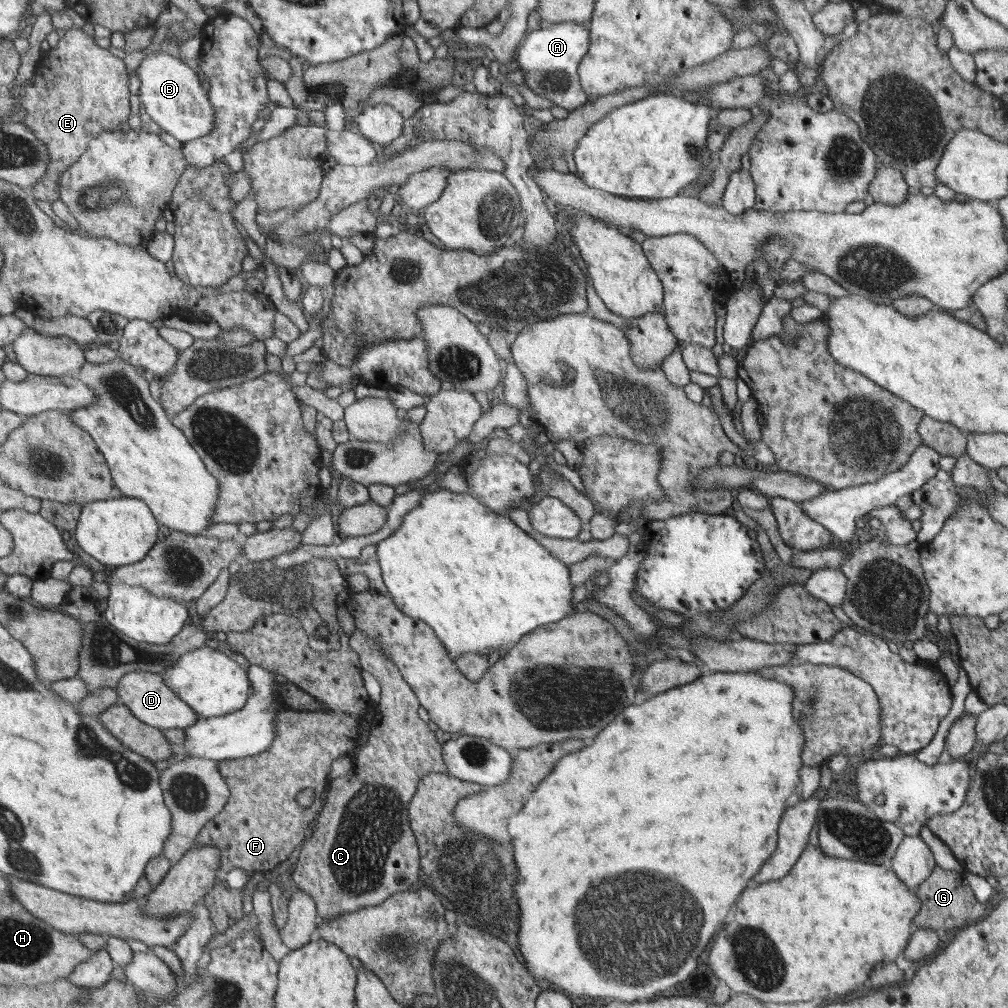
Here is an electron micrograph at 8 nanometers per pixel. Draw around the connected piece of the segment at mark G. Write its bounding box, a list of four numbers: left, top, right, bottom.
[914,865,986,932]

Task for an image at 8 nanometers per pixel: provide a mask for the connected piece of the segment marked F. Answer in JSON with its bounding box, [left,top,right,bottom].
[194,558,375,880]

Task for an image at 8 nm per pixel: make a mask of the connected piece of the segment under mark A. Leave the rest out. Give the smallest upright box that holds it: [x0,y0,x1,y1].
[514,22,591,111]

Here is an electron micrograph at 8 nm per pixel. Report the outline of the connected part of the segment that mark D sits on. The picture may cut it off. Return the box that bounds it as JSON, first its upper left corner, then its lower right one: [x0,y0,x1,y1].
[117,671,200,729]

